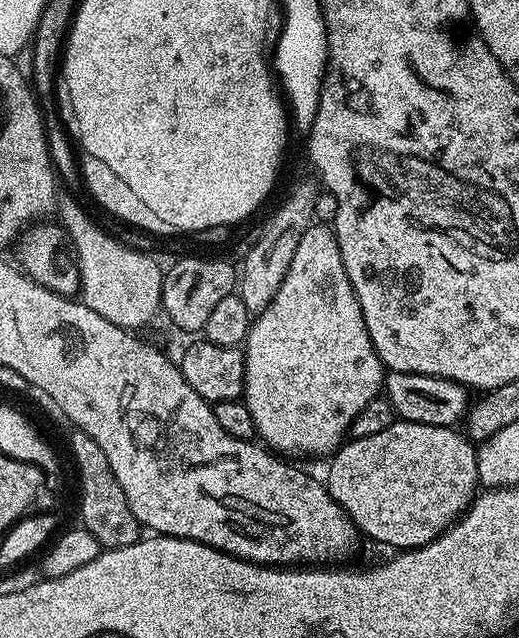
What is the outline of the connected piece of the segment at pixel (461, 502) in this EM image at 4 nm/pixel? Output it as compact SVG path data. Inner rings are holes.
M396 420L385 432L377 432L377 436L344 441L330 459L325 485L333 500L353 520L360 535L367 537L368 534L375 542L395 546L396 551L415 550L451 527L471 505L481 486L476 451L476 443L458 429Z

